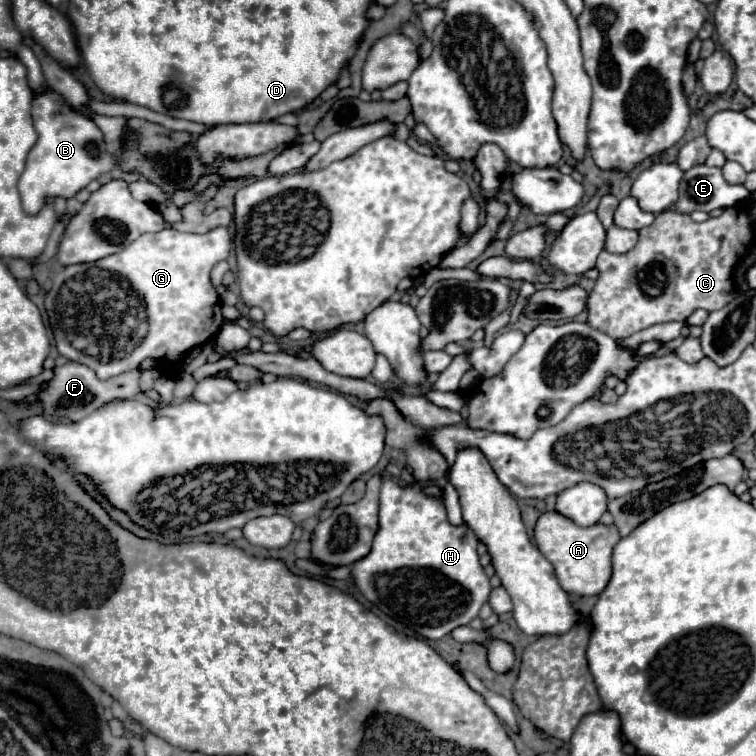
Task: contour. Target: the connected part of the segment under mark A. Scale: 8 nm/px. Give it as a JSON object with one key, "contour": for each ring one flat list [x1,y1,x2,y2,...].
{"contour":[[544,512,536,522,534,540,546,560,554,564,556,578,566,592,578,596,598,596,610,582,612,548,620,540,618,528,614,528,614,524,594,524,590,528,582,528,558,512]]}

